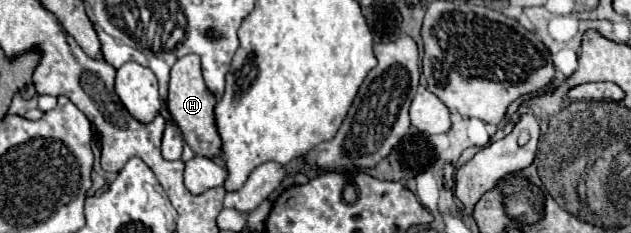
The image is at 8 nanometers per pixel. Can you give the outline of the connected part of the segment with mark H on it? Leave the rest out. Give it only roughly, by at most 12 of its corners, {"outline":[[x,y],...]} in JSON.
{"outline":[[201,60],[175,62],[167,108],[195,156],[221,156]]}

